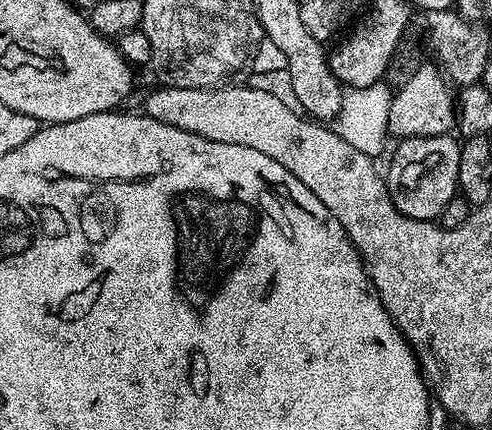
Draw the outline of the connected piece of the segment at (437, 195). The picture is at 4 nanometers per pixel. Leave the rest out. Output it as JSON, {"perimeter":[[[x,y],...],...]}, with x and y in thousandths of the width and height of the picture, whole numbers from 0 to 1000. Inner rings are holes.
{"perimeter":[[[921,312],[888,314],[886,319],[837,319],[819,323],[807,335],[801,363],[793,370],[793,391],[780,398],[785,444],[793,453],[801,481],[817,500],[833,509],[864,509],[882,514],[896,502],[902,477],[919,467],[931,444],[931,395],[935,393],[935,356],[939,353],[933,326],[923,326]]]}

